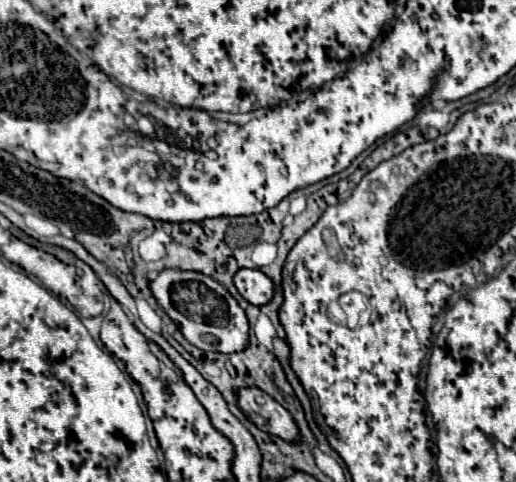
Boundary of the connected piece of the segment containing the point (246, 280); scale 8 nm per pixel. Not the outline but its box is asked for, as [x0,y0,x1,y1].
[233,268,273,306]

